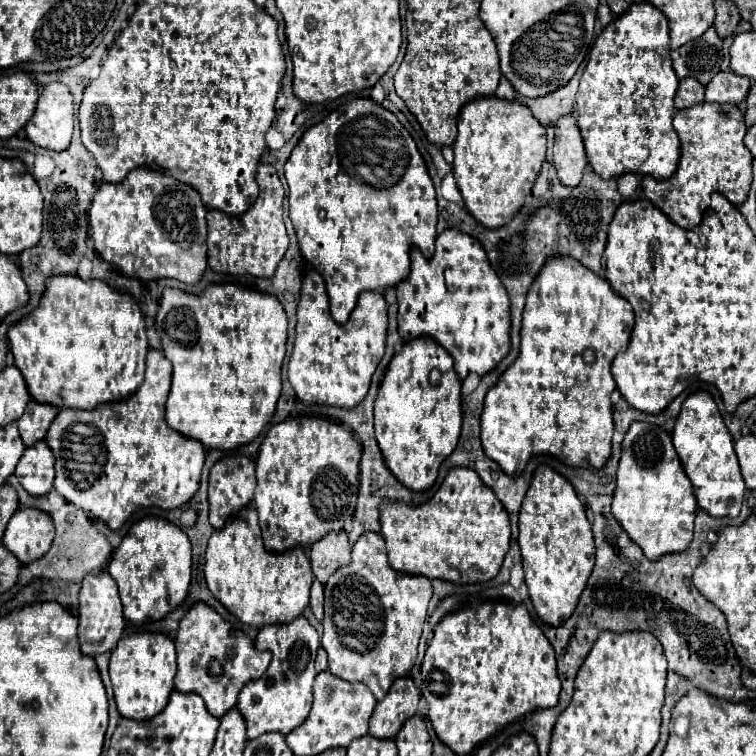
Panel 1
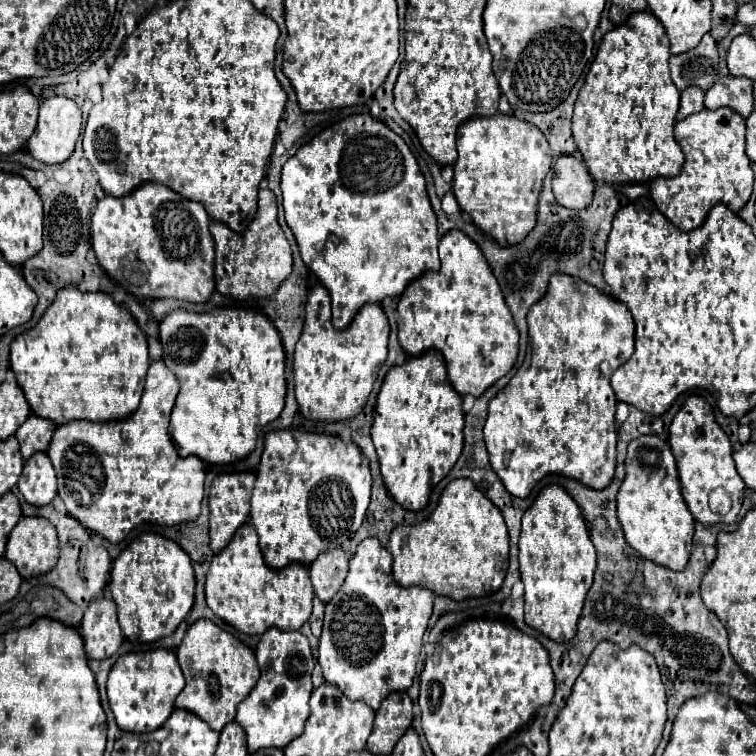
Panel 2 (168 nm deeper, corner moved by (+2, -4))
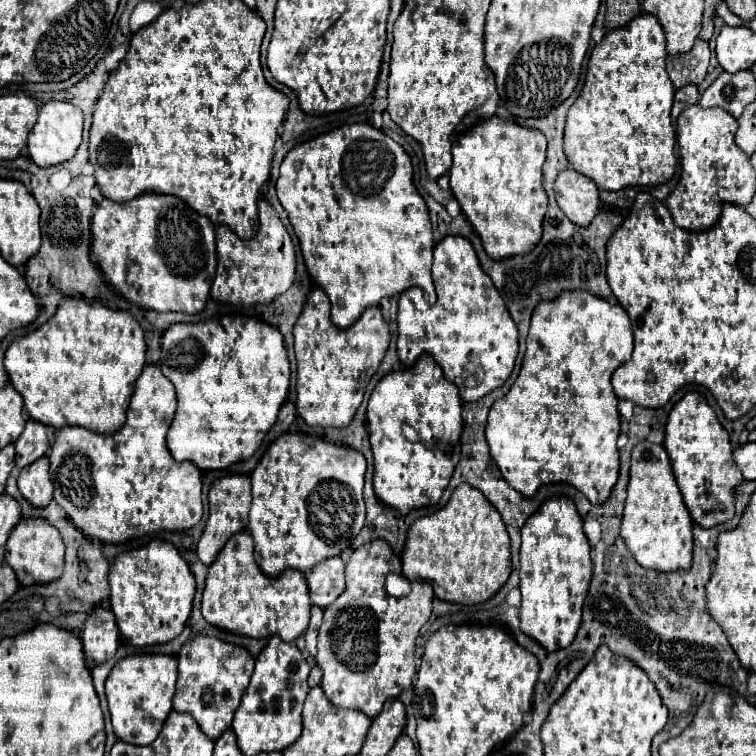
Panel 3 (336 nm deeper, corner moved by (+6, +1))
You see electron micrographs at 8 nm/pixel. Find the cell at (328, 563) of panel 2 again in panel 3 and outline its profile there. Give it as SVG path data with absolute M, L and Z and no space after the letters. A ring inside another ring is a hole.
M340 556L316 564L306 572L306 582L310 588L312 604L326 608L344 592L344 562Z

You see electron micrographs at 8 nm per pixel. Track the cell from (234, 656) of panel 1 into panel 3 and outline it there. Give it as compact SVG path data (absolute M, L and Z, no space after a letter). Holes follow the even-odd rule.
M196 634L190 642L186 642L178 656L178 682L174 694L174 710L188 712L202 732L208 738L216 740L224 730L230 728L234 712L240 704L240 698L252 678L254 672L254 658L236 644L228 644L220 638L208 634Z

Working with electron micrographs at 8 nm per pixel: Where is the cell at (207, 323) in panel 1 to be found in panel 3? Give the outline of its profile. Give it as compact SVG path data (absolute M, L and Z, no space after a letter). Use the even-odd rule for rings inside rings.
M216 316L202 322L172 324L162 334L160 368L176 386L178 396L178 408L168 430L168 450L176 462L190 460L200 470L220 470L234 462L248 460L276 422L290 384L290 362L278 328L256 318L240 316Z

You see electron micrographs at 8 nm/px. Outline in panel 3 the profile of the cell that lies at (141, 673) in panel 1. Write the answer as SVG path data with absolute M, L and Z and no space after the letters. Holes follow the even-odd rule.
M136 654L114 664L106 678L106 698L112 726L120 740L146 746L158 736L172 710L176 674L176 658L168 654Z

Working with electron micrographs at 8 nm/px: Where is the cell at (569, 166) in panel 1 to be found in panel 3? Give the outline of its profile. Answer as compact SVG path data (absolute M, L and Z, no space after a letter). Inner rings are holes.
M566 168L558 174L558 180L554 182L554 192L562 212L578 226L590 224L600 208L596 184L574 168Z

